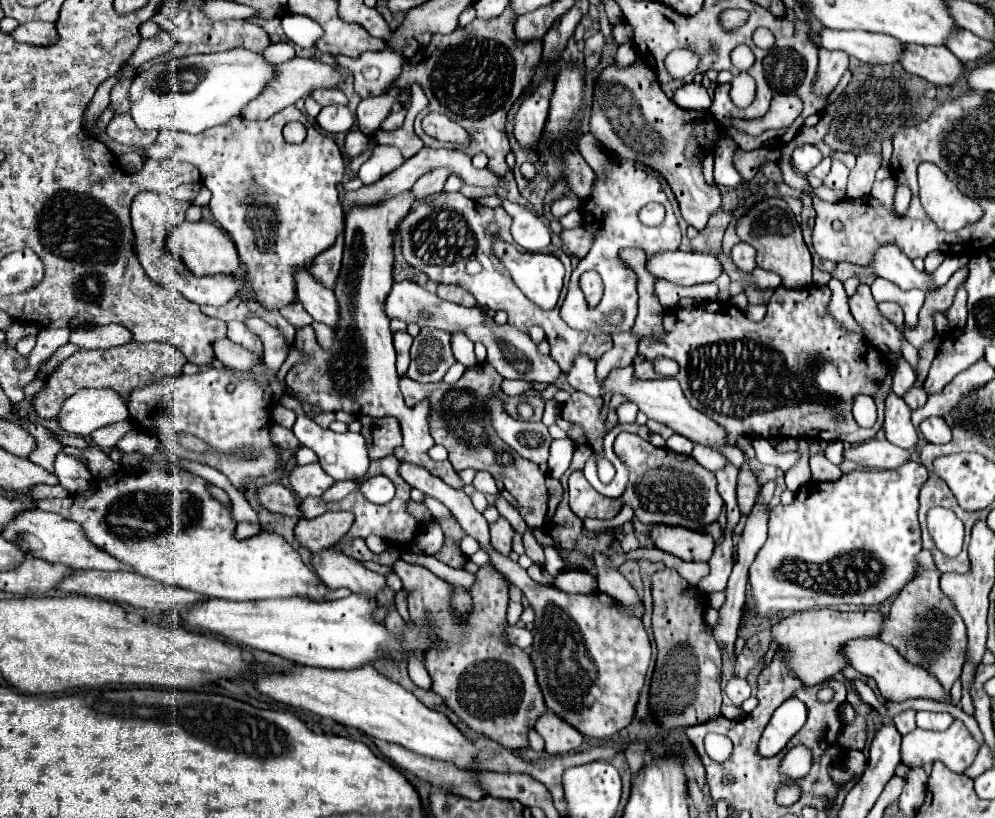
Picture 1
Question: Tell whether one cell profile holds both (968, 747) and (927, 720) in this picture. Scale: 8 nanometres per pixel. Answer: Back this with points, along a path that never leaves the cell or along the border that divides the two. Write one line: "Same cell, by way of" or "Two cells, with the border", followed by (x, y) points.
Two cells, with the border (918, 727), (924, 730), (941, 732), (947, 730), (955, 720)

